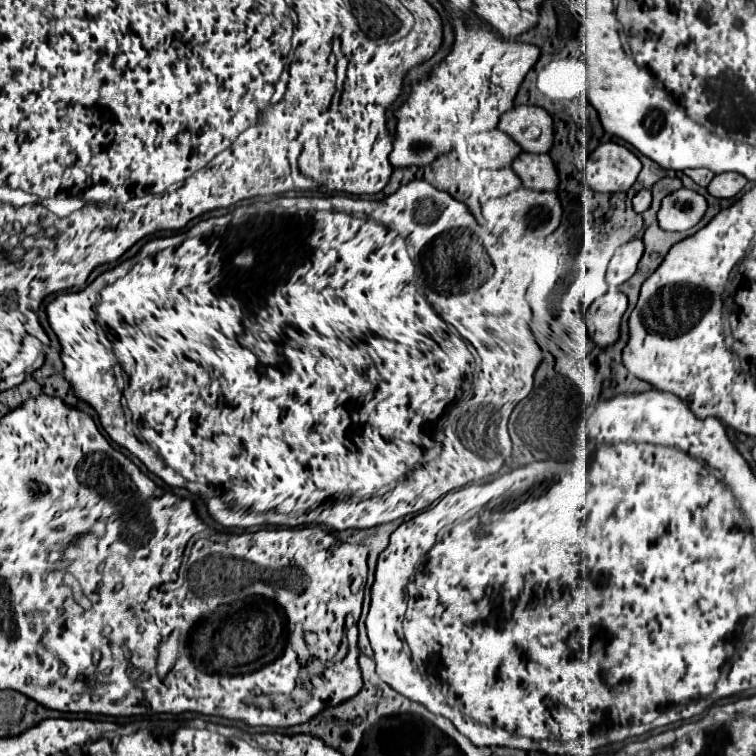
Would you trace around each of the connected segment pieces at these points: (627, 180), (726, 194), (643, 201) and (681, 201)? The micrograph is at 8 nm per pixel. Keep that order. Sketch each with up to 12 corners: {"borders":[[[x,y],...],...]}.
{"borders":[[[618,143],[588,157],[584,179],[600,193],[628,191],[640,159]],[[720,173],[708,185],[714,197],[736,197],[748,179],[740,173]],[[640,191],[634,197],[634,211],[642,213],[650,207],[650,191]],[[692,189],[662,199],[658,225],[664,231],[696,227],[708,209]]]}

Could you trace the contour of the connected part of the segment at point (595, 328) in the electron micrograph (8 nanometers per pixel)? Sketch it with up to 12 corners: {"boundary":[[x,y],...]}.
{"boundary":[[610,291],[592,303],[586,325],[596,347],[620,339],[628,299]]}

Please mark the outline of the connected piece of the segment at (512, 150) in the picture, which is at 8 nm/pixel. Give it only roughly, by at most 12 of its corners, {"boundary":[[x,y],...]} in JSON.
{"boundary":[[500,129],[468,139],[470,159],[484,169],[510,167],[520,153]]}

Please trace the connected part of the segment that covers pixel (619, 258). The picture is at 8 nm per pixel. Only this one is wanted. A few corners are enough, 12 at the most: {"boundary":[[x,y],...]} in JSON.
{"boundary":[[644,243],[618,247],[608,263],[606,283],[612,289],[636,273]]}

